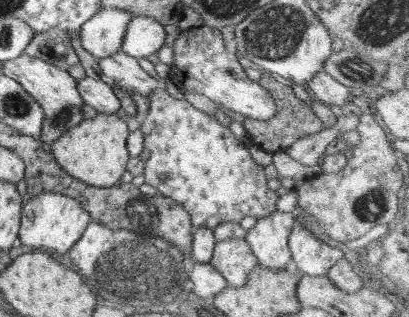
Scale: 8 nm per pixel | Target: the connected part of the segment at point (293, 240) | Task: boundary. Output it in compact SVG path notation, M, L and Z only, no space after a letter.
M298 217L292 226L289 235L289 248L291 251L292 265L300 271L301 275L326 276L330 267L339 259L344 252L323 241L320 235L310 231L312 224L306 218Z

